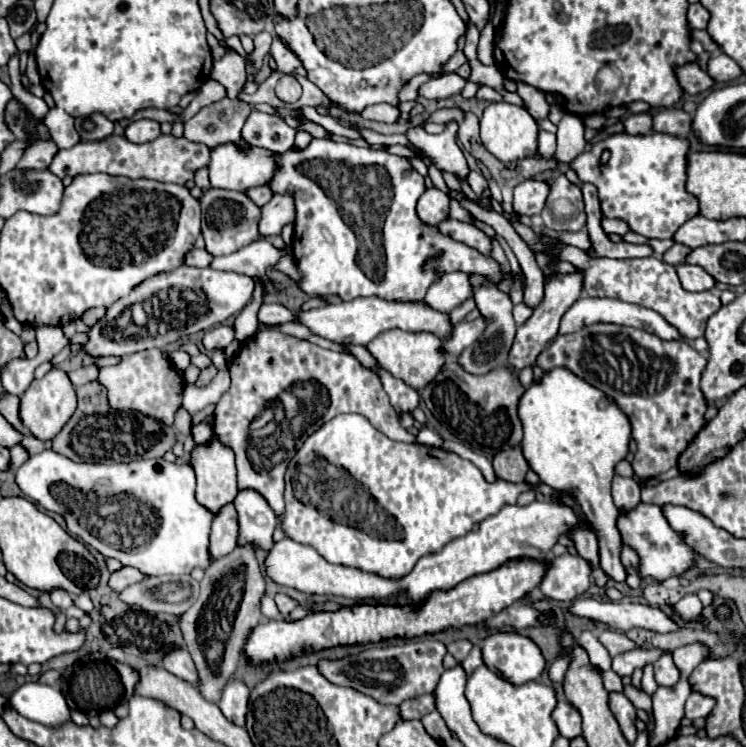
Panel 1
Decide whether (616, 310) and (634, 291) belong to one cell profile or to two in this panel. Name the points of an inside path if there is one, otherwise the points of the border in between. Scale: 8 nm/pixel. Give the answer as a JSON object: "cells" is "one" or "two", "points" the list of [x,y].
{"cells":"two","points":[[584,295],[594,298],[617,299],[621,300],[621,302],[637,304],[638,307],[654,310],[679,331],[682,339]]}

